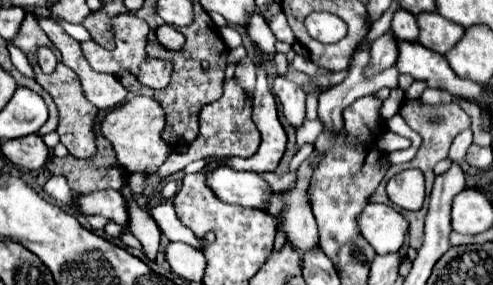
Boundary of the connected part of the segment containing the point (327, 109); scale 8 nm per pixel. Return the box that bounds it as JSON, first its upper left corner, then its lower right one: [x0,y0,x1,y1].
[318,39,398,131]

